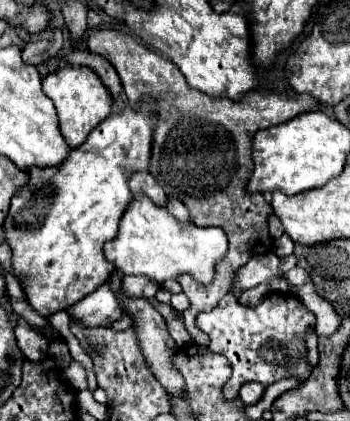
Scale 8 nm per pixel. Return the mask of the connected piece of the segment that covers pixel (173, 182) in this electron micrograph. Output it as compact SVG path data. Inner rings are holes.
M92 29L86 45L92 53L106 57L116 67L128 97L128 105L132 109L136 109L144 97L150 97L158 103L154 109L158 123L152 135L152 157L148 173L154 175L168 197L180 199L188 207L190 219L196 225L206 223L202 227L220 227L228 235L228 253L224 255L222 263L218 263L218 271L210 287L200 287L200 283L194 283L190 275L178 277L182 291L190 299L190 309L182 313L186 329L198 345L208 347L208 335L196 327L196 315L218 305L218 301L230 291L232 277L238 267L242 267L254 255L268 253L274 245L268 233L268 215L272 213L272 207L260 193L246 191L246 183L254 169L250 157L250 141L256 131L286 123L288 119L310 111L318 103L306 93L294 93L286 97L280 93L248 91L240 101L226 97L208 97L206 93L192 89L186 83L182 71L170 59L160 57L158 53L140 45L134 37L114 29Z

